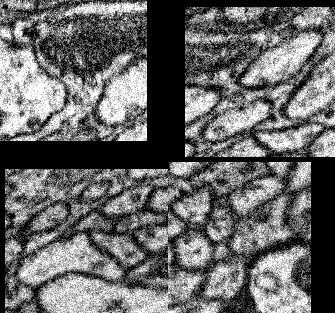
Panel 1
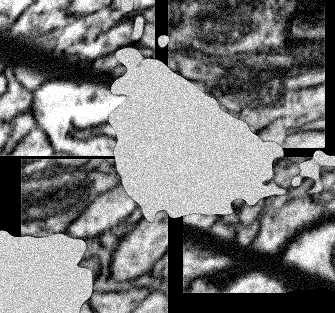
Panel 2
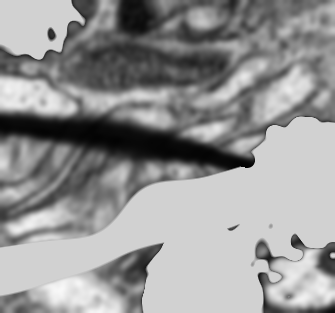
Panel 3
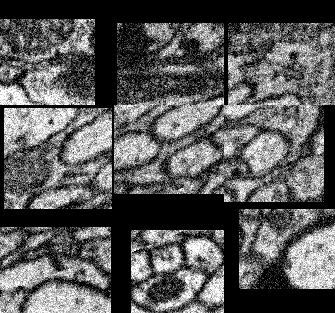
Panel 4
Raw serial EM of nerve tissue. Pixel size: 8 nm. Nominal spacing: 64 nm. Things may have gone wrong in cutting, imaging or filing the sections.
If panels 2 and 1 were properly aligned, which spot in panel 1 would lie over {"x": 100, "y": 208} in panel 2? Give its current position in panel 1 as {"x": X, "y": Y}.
{"x": 266, "y": 65}

